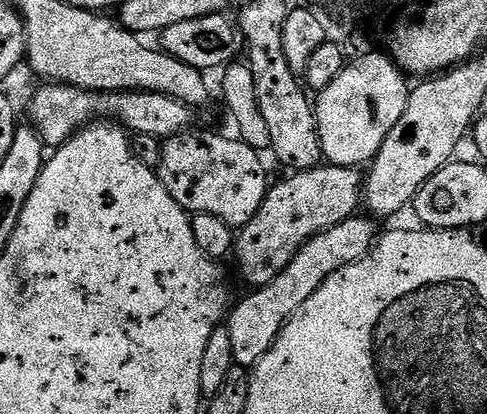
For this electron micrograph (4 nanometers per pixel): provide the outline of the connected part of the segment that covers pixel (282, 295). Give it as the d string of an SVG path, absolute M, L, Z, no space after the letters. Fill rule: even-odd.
M360 217L347 218L342 220L342 224L334 224L334 228L326 228L326 232L318 232L318 236L302 244L294 260L290 260L290 264L286 264L282 272L278 272L278 276L269 286L253 289L248 292L252 294L246 295L237 306L235 303L231 307L226 328L230 332L230 342L234 347L235 365L245 368L255 366L258 360L262 360L262 356L266 356L266 352L270 352L274 340L288 323L291 314L298 312L298 308L302 308L302 304L306 304L306 300L310 300L310 296L318 292L323 282L334 276L334 272L372 253L378 237L375 226L377 223L371 217Z

